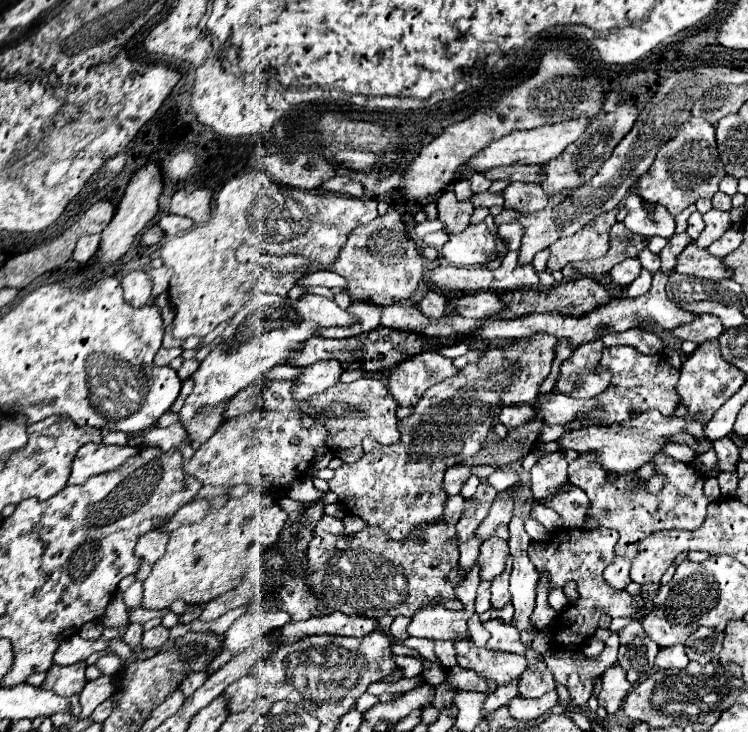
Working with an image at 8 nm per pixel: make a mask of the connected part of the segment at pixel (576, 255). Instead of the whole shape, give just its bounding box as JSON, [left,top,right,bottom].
[550,208,618,270]

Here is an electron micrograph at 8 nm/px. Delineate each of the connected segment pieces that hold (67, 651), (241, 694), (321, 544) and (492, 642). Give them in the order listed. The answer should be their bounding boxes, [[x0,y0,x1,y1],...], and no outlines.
[[54,634,108,664],[224,674,258,712],[306,494,464,620],[484,620,524,654]]

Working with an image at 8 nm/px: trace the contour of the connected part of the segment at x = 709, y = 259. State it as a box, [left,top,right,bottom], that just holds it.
[676,244,732,280]

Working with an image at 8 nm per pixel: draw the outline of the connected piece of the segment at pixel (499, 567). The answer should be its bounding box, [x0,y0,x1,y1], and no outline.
[478,540,508,580]

